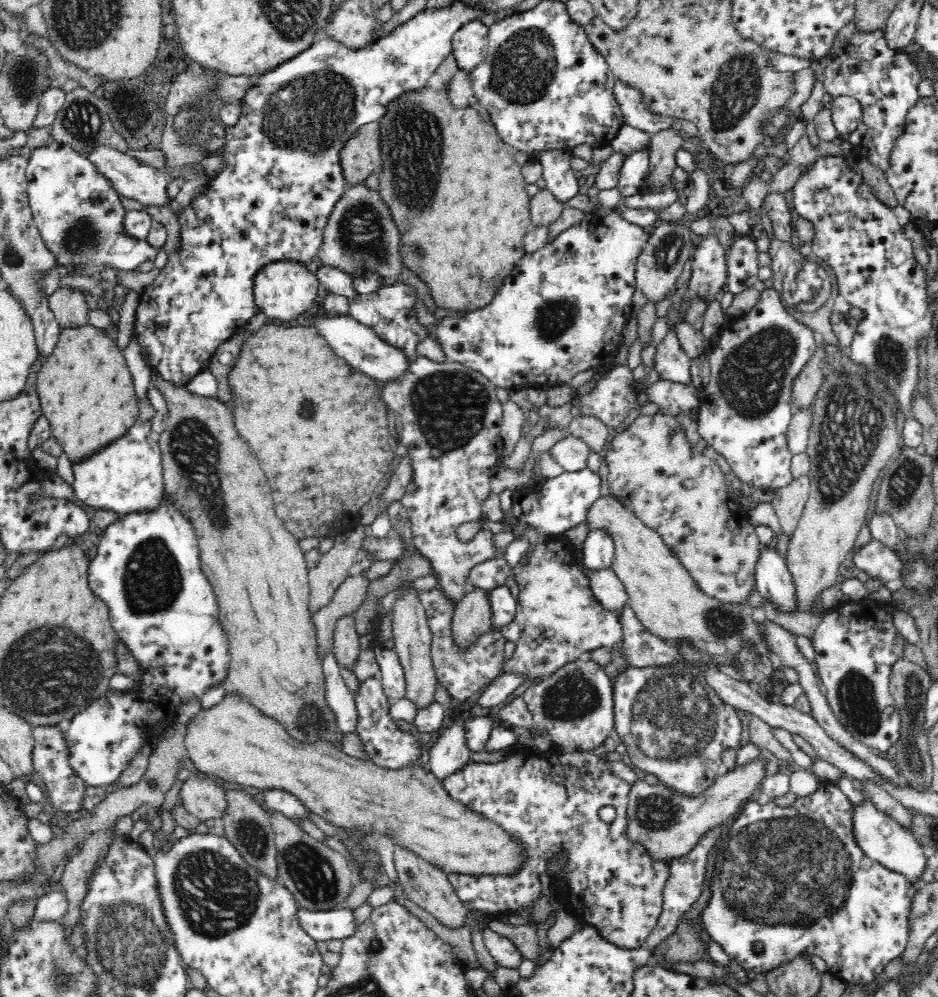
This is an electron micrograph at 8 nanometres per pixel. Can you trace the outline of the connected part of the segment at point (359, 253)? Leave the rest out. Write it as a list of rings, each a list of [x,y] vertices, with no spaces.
[[[362,181],[344,192],[328,218],[318,258],[322,264],[353,278],[374,273],[380,277],[383,286],[392,286],[401,280],[400,274],[404,270],[401,234],[380,189],[370,188]]]

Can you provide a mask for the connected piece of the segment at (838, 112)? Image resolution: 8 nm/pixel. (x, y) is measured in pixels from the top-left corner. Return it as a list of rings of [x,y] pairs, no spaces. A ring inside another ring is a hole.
[[[840,95],[833,98],[832,117],[839,136],[846,137],[854,132],[863,120],[861,102],[851,95]]]

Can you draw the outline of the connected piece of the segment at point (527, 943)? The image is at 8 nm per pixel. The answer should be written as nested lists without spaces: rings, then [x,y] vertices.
[[[489,919],[486,928],[496,930],[498,934],[504,934],[516,945],[522,958],[532,961],[536,965],[536,957],[542,952],[539,946],[538,934],[536,934],[536,924],[514,926],[499,919]]]

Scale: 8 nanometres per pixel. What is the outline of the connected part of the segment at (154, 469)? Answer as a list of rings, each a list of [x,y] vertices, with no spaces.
[[[139,403],[140,412],[130,432],[94,457],[72,465],[73,496],[78,502],[95,509],[111,510],[117,515],[136,512],[152,512],[167,502],[164,484],[164,465],[157,438],[152,430],[152,418],[156,414],[149,403]]]

